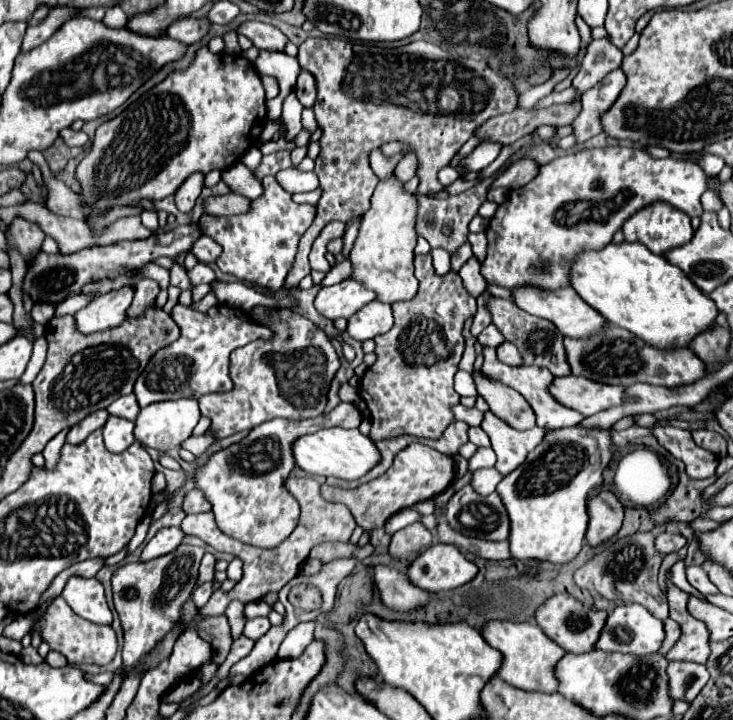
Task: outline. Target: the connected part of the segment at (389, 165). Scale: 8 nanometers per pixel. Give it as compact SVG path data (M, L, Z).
M376 149L370 153L369 162L373 172L379 179L388 179L402 157L401 154L385 156L380 149Z

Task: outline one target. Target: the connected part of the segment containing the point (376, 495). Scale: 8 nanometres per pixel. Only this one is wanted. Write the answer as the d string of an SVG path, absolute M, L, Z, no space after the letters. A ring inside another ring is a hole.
M411 443L401 453L397 453L393 465L377 479L363 483L355 489L341 489L323 485L323 497L333 503L343 503L349 507L351 515L355 517L357 525L363 527L363 531L373 531L377 527L383 527L391 515L395 515L401 509L407 509L419 501L433 499L435 495L443 493L451 481L455 479L455 461L451 455L439 453L423 443Z

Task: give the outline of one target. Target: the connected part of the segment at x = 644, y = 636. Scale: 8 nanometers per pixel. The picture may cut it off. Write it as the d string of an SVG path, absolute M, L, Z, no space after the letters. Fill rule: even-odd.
M629 603L629 605L617 605L607 621L605 627L595 643L597 649L609 651L609 653L631 653L631 655L651 655L655 653L661 643L663 643L665 631L663 631L663 621L655 619L643 605Z

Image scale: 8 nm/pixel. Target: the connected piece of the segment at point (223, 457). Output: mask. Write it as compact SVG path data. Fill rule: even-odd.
M341 403L331 413L319 419L303 419L303 421L287 421L287 419L271 419L259 427L255 427L245 439L229 445L209 457L203 467L197 467L193 473L193 483L199 491L203 491L205 499L213 507L217 527L243 543L255 547L277 547L291 531L299 519L299 505L285 489L285 479L295 467L295 459L291 459L291 443L299 435L315 433L321 427L359 427L361 415L355 405Z

